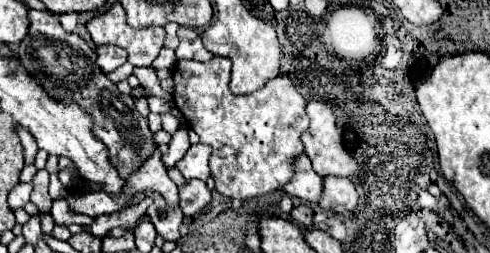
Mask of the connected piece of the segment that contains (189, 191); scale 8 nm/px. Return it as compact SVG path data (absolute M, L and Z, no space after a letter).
M189 180L179 188L181 210L185 216L195 216L211 202L211 192L203 180Z

